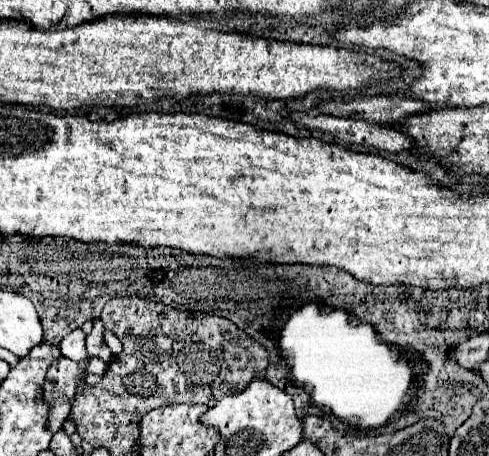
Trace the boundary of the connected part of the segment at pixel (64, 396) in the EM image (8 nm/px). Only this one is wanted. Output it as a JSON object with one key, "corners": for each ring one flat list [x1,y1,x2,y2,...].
{"corners":[[60,358,52,368,48,368,48,376,44,382,44,398,48,406,52,406,52,416,48,416,48,428,56,434,64,420,70,414,70,404,76,394,76,386,80,382,82,372,86,370,88,362,74,362,70,358]]}

